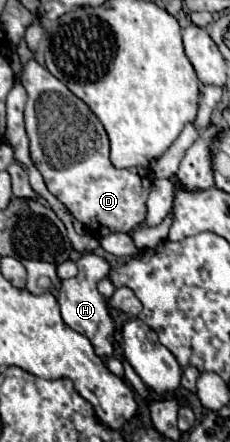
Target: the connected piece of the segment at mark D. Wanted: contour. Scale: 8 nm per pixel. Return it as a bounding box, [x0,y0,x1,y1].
[21,59,149,239]

